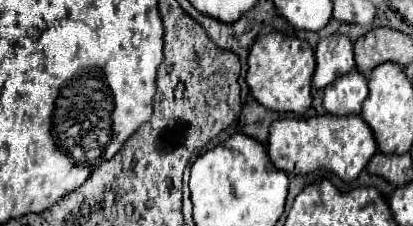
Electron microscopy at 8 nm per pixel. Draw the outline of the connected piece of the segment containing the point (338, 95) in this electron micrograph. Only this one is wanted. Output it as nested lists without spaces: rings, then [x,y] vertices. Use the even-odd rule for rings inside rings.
[[[351,70],[323,90],[323,106],[329,114],[359,114],[367,98],[367,78],[359,70]]]

